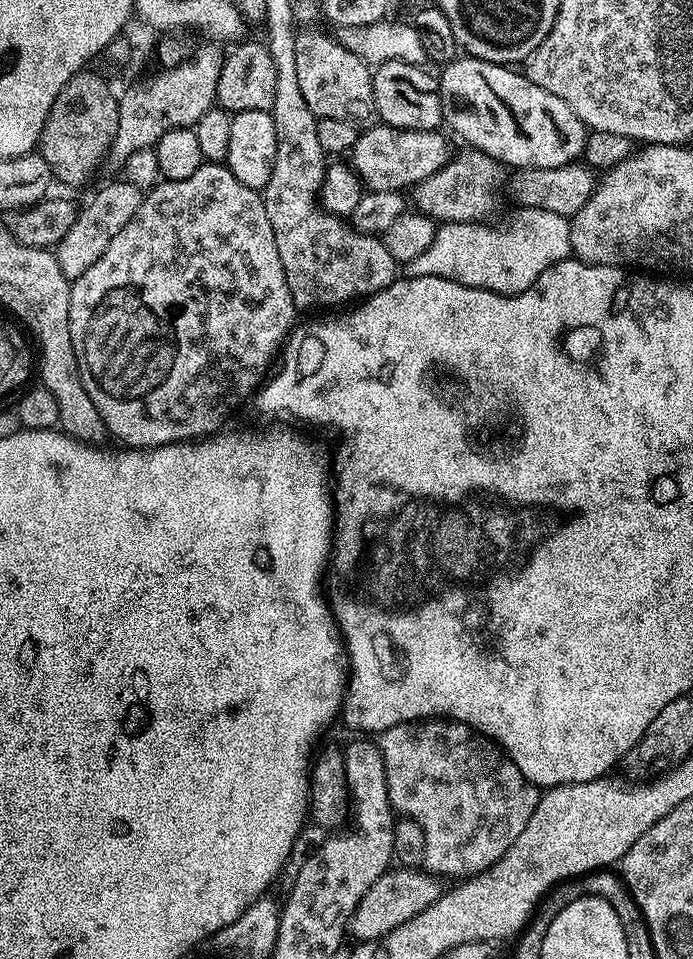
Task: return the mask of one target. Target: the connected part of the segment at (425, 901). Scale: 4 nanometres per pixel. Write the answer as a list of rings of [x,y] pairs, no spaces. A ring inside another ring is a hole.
[[[389,870],[378,877],[374,886],[366,890],[362,902],[354,910],[350,921],[350,932],[360,942],[381,940],[390,930],[402,926],[402,922],[410,922],[418,914],[433,904],[442,895],[441,881],[424,870]]]

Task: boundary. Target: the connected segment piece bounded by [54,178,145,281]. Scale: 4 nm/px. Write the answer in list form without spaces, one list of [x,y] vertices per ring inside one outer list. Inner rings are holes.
[[[117,178],[113,184],[106,185],[85,208],[83,205],[77,211],[74,226],[66,230],[66,238],[59,240],[54,249],[58,266],[66,279],[78,279],[86,274],[86,270],[90,270],[90,266],[94,266],[94,262],[98,262],[98,258],[102,258],[102,254],[106,254],[106,246],[114,242],[114,234],[118,234],[118,230],[122,230],[122,226],[126,226],[134,214],[138,214],[138,206],[142,206],[144,198],[145,193],[141,188],[126,179]]]

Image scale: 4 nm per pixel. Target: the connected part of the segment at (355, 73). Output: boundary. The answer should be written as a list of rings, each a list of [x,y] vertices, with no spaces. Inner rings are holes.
[[[297,31],[296,65],[302,98],[306,98],[306,106],[310,106],[312,113],[319,119],[361,122],[360,120],[373,119],[376,116],[369,65],[364,64],[350,50],[346,50],[345,46],[340,46],[332,34]]]

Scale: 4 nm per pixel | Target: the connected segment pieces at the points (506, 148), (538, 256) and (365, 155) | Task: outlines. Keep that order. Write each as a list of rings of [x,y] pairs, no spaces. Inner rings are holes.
[[[467,54],[443,65],[441,72],[444,73],[439,73],[438,91],[443,123],[449,124],[468,143],[465,145],[469,149],[484,152],[512,170],[562,167],[583,157],[586,129],[578,114],[574,114],[558,94],[542,90],[542,86],[530,82],[527,75],[520,73],[519,76],[511,67],[491,64]]]
[[[525,208],[505,228],[491,228],[491,223],[441,223],[434,240],[418,258],[406,265],[408,276],[437,276],[465,284],[471,288],[485,288],[504,296],[524,292],[543,272],[572,256],[569,217],[548,210]]]
[[[383,122],[377,125],[377,128],[368,128],[365,132],[363,129],[357,135],[356,145],[350,153],[350,167],[359,176],[361,185],[369,192],[399,192],[411,189],[430,178],[430,174],[442,170],[442,166],[446,166],[450,159],[448,144],[440,137],[439,131],[401,132],[399,128],[392,128]]]

